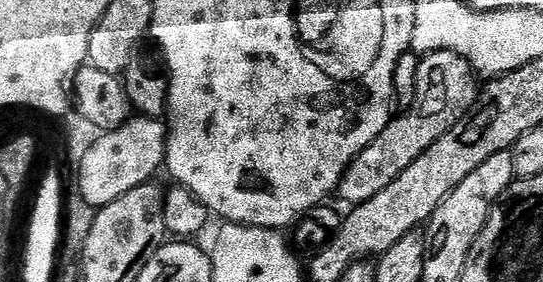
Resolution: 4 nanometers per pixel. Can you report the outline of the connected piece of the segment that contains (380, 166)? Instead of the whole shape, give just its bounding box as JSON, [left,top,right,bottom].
[336,51,480,207]

